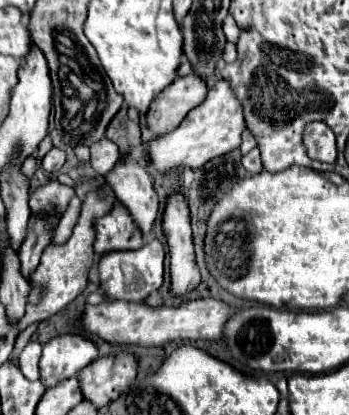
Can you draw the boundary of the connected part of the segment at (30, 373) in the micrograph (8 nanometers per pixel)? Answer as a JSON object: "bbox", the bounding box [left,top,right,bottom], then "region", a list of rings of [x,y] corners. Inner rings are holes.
{"bbox":[20,341,42,381],"region":[[[32,341],[24,347],[24,351],[20,353],[20,371],[26,379],[30,381],[36,381],[38,379],[38,361],[40,361],[40,351],[42,351],[42,345]]]}

